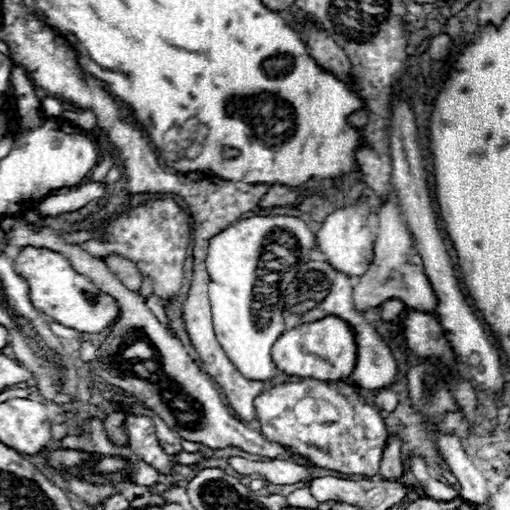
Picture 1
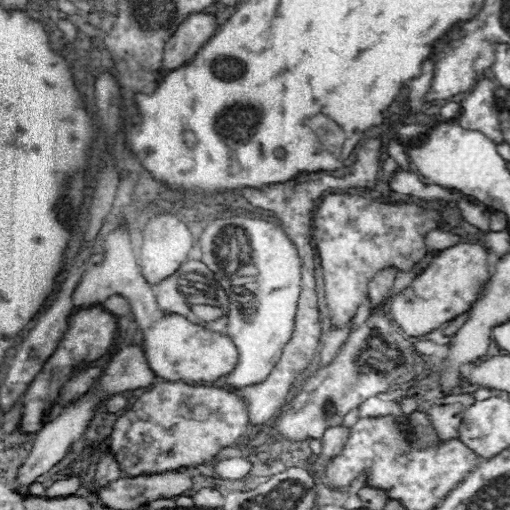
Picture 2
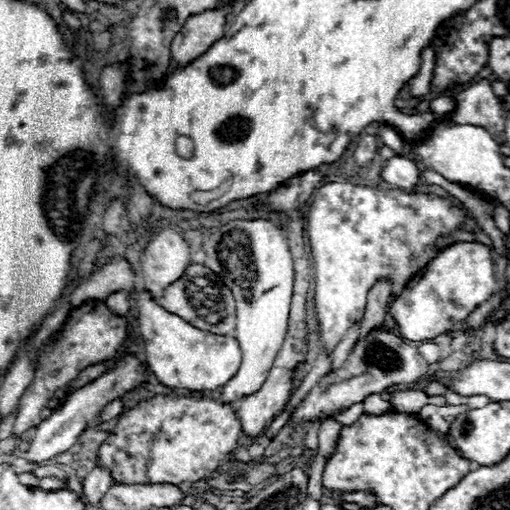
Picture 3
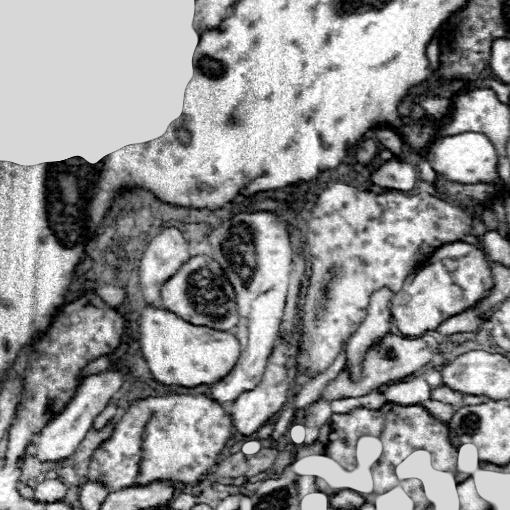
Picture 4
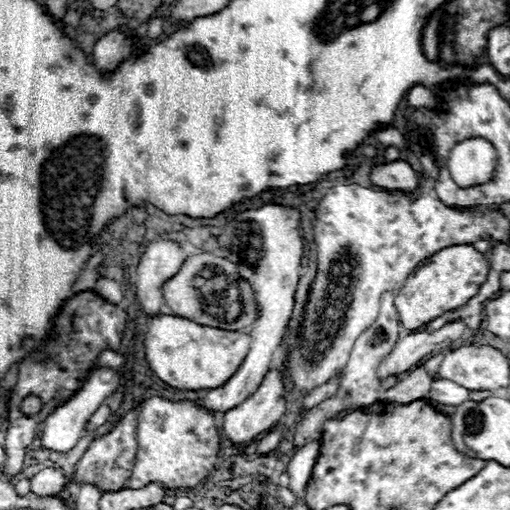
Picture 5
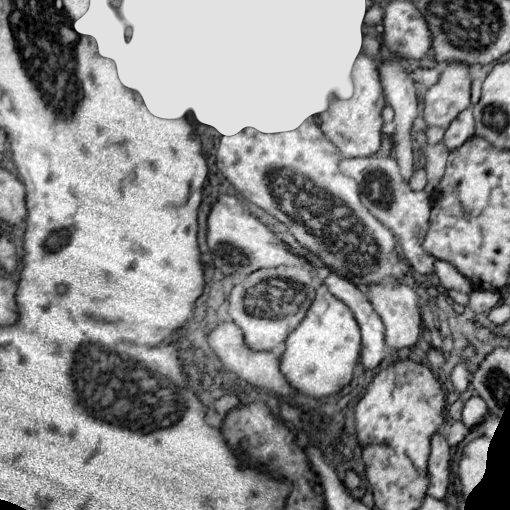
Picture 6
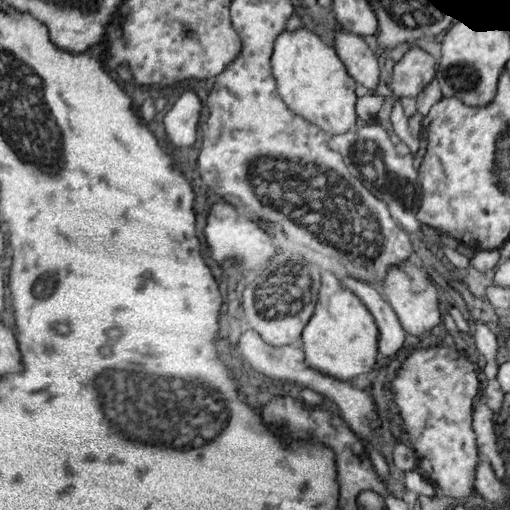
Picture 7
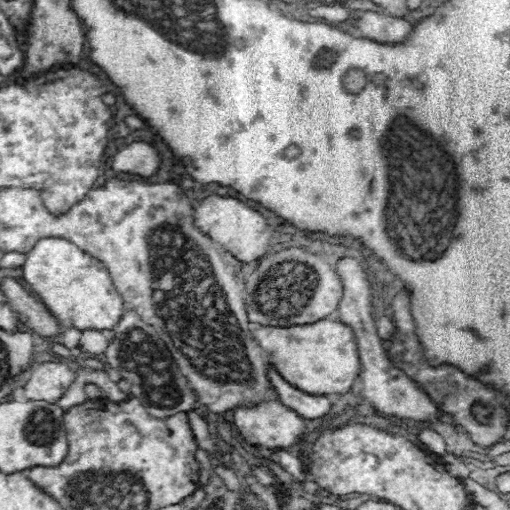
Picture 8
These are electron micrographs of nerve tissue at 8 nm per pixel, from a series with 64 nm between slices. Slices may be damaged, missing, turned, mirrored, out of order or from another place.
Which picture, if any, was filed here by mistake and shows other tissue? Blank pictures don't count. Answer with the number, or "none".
none

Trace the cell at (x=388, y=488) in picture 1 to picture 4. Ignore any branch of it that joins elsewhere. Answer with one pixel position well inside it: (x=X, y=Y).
(x=120, y=503)

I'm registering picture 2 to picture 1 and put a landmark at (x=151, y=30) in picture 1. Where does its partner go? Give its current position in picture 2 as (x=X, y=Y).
(x=361, y=29)

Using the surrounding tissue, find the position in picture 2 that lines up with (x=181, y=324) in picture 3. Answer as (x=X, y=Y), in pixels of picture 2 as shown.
(x=176, y=320)

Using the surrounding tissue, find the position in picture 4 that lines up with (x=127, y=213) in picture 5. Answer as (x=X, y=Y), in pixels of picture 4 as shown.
(x=132, y=212)

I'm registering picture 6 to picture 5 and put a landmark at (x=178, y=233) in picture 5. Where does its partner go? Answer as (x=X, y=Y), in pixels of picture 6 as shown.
(x=203, y=313)

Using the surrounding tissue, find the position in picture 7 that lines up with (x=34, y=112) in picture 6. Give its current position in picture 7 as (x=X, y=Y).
(x=13, y=158)

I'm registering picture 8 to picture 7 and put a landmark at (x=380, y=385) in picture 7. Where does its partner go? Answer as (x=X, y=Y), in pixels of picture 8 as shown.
(x=358, y=401)

